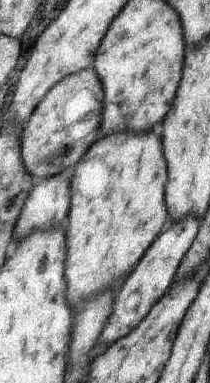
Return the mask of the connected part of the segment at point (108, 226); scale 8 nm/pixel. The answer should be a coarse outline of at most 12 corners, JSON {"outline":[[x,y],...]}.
{"outline":[[152,130],[98,138],[70,180],[66,301],[115,288],[167,227]]}

